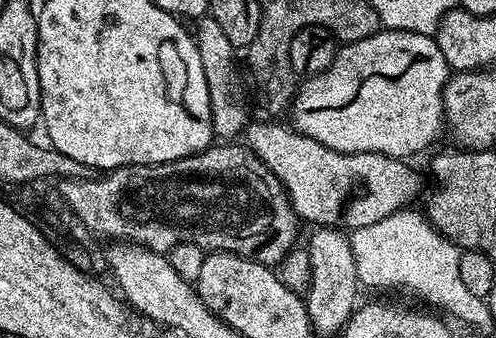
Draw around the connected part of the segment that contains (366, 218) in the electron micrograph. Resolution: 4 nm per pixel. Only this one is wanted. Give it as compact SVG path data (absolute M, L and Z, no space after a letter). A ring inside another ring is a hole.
M249 123L246 128L246 147L274 173L278 182L282 182L282 186L288 191L292 209L305 225L341 230L374 226L374 222L382 222L382 218L415 205L412 203L420 196L420 176L408 165L411 163L395 156L383 156L373 152L346 154L330 150L328 146L322 146L320 142L314 142L312 138L306 138L295 128L284 124Z

